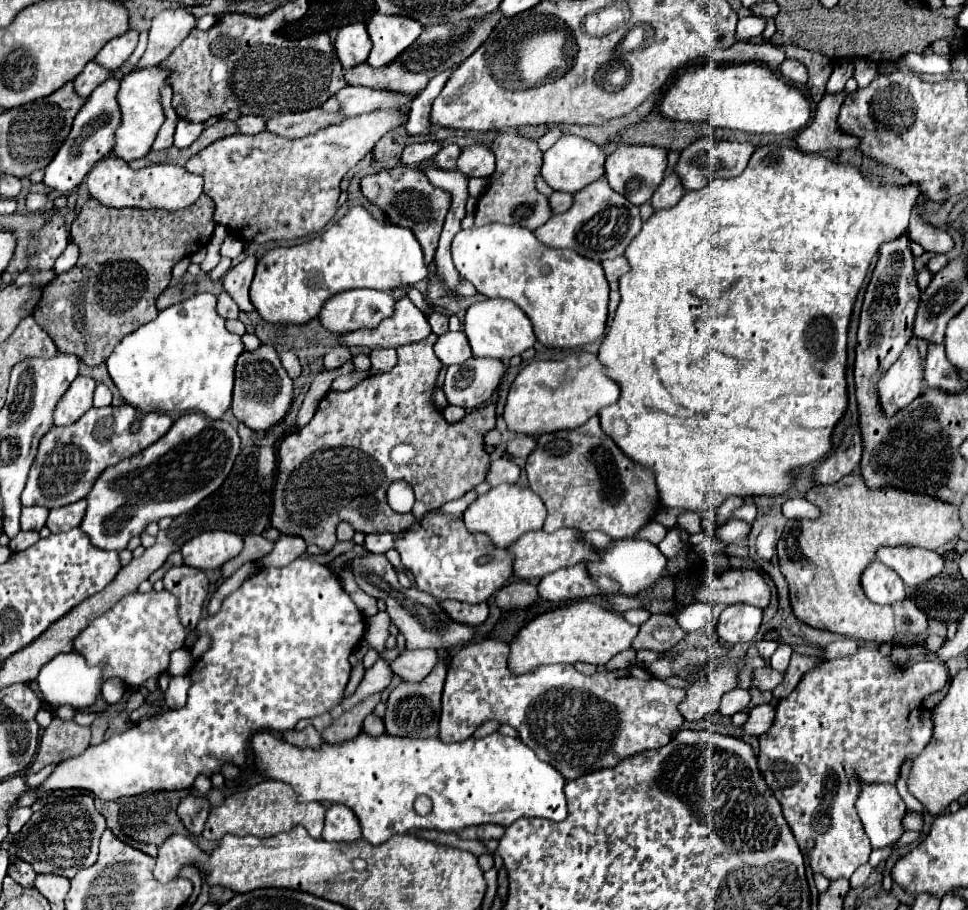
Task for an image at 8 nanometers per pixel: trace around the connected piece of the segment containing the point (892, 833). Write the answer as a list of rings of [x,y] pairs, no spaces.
[[[865,785],[855,807],[873,849],[887,847],[899,841],[905,831],[903,815],[907,813],[907,807],[893,785]]]

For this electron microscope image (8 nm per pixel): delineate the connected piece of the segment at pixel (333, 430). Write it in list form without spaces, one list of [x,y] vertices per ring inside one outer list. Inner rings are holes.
[[[429,335],[419,343],[407,343],[397,347],[397,365],[391,371],[377,373],[361,381],[349,391],[329,391],[313,415],[313,419],[301,429],[283,437],[277,451],[277,473],[273,491],[273,517],[271,525],[285,535],[301,535],[307,543],[319,545],[323,551],[331,551],[337,543],[335,527],[347,521],[361,533],[399,533],[413,521],[425,517],[429,511],[441,507],[447,501],[455,501],[485,481],[489,467],[489,453],[483,449],[483,435],[495,427],[495,401],[473,409],[459,423],[447,423],[443,413],[431,403],[431,391],[441,369],[441,361],[433,353],[437,335]],[[397,443],[411,443],[417,449],[417,457],[409,465],[393,465],[389,451]],[[395,481],[407,481],[415,491],[415,505],[409,513],[395,513],[387,503],[387,489]]]

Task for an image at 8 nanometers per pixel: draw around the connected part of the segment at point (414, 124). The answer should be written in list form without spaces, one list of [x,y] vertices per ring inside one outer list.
[[[453,65],[447,71],[435,75],[427,83],[427,87],[421,93],[415,95],[415,99],[409,105],[409,119],[405,123],[405,129],[407,129],[409,135],[423,135],[423,137],[429,135],[429,127],[431,127],[431,123],[429,123],[429,111],[431,111],[431,105],[433,105],[435,97],[441,93],[441,89],[445,87],[445,83],[451,77],[451,73],[453,73],[455,67],[457,65]]]

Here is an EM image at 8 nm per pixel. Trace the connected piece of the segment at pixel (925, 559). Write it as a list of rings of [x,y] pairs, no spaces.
[[[885,545],[877,551],[877,559],[895,569],[905,585],[919,585],[943,569],[943,557],[937,551],[913,545]]]

